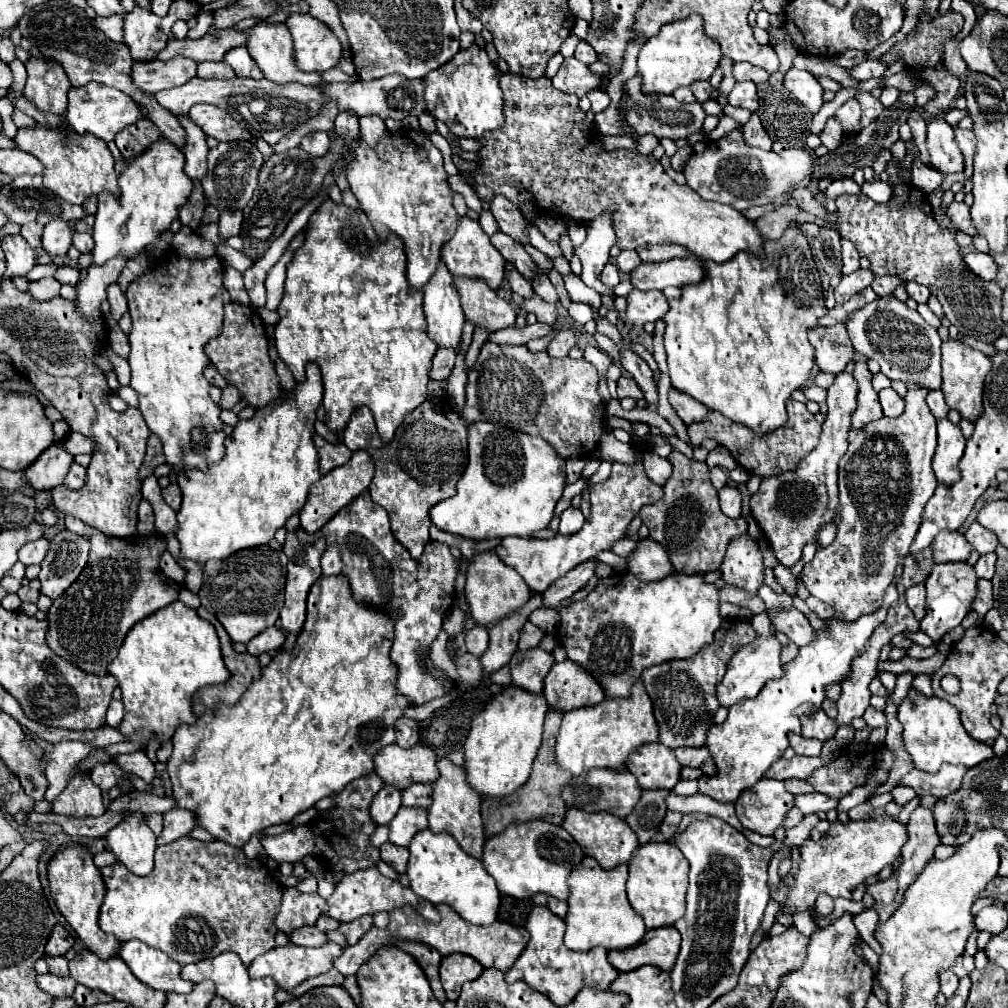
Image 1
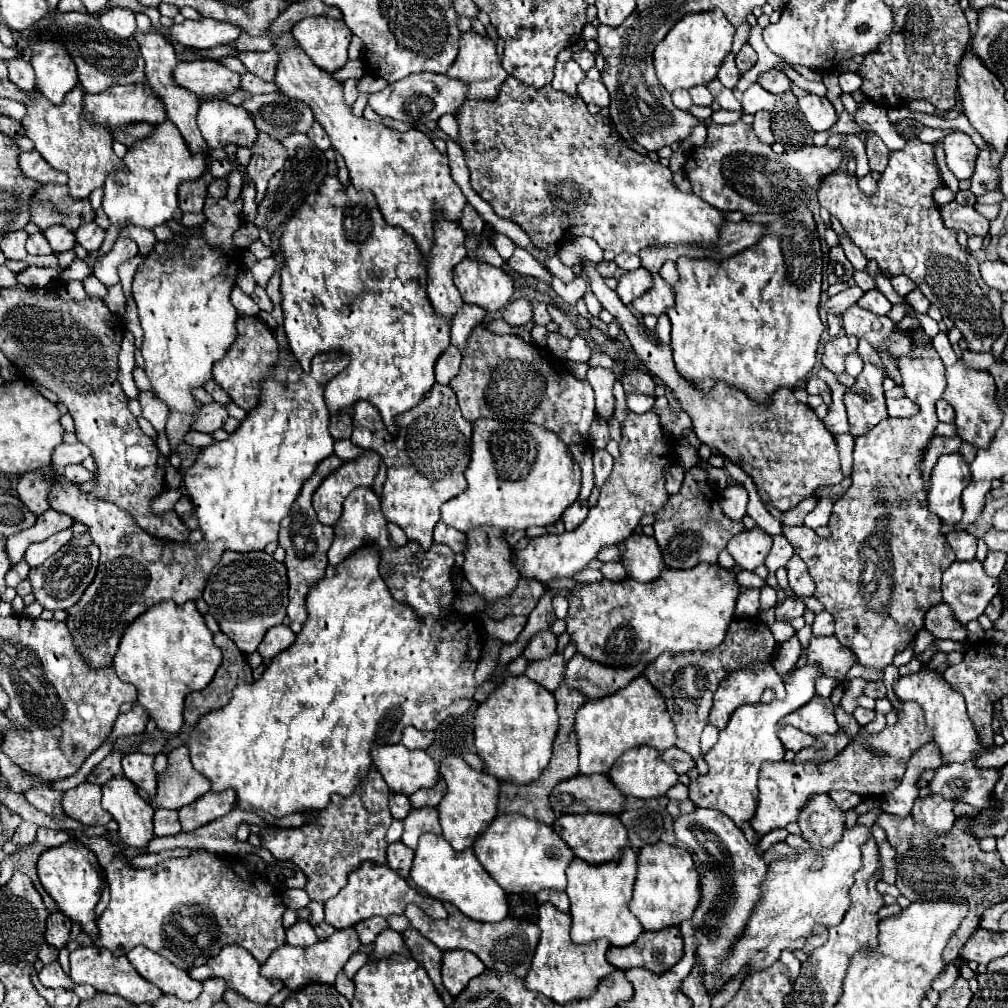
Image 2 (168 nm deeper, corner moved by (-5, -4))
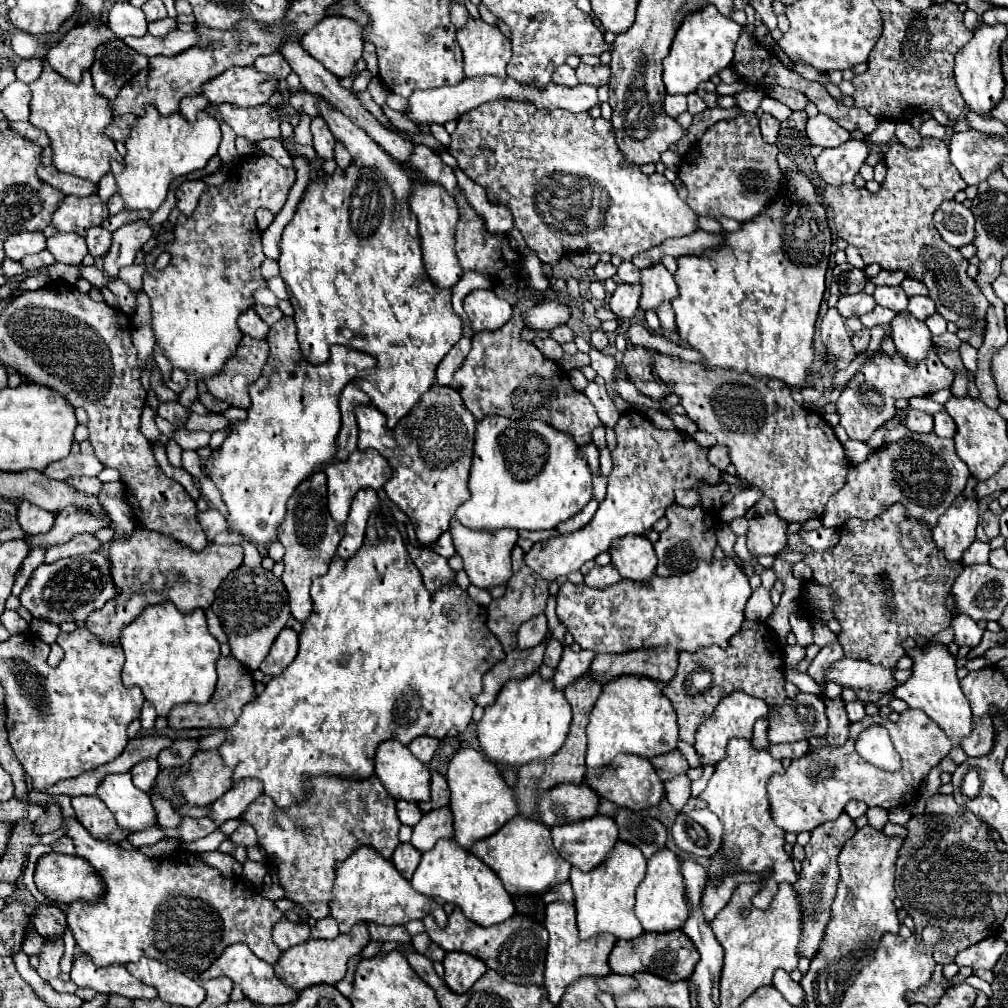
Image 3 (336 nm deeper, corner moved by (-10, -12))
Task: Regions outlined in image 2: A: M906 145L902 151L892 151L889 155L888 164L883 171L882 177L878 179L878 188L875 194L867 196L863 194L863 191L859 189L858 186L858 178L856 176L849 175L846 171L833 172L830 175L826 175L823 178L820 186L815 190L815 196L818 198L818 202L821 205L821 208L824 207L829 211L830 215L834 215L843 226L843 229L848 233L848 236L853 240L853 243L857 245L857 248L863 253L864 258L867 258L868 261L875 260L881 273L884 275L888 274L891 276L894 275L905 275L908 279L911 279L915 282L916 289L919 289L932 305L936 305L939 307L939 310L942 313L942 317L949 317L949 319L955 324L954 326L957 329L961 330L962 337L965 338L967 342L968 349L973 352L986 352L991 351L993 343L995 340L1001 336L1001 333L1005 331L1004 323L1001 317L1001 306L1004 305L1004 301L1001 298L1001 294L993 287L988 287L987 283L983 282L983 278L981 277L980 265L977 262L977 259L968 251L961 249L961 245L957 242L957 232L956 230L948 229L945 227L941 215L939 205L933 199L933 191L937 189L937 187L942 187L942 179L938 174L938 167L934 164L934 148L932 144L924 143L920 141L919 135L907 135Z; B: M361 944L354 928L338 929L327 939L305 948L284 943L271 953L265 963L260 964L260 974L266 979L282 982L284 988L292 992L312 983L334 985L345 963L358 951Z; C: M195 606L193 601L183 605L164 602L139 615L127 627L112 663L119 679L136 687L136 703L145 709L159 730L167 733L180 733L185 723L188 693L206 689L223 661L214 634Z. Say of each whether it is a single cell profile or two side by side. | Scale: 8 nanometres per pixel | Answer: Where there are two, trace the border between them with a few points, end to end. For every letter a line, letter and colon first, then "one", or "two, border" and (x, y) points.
A: one
B: one
C: one

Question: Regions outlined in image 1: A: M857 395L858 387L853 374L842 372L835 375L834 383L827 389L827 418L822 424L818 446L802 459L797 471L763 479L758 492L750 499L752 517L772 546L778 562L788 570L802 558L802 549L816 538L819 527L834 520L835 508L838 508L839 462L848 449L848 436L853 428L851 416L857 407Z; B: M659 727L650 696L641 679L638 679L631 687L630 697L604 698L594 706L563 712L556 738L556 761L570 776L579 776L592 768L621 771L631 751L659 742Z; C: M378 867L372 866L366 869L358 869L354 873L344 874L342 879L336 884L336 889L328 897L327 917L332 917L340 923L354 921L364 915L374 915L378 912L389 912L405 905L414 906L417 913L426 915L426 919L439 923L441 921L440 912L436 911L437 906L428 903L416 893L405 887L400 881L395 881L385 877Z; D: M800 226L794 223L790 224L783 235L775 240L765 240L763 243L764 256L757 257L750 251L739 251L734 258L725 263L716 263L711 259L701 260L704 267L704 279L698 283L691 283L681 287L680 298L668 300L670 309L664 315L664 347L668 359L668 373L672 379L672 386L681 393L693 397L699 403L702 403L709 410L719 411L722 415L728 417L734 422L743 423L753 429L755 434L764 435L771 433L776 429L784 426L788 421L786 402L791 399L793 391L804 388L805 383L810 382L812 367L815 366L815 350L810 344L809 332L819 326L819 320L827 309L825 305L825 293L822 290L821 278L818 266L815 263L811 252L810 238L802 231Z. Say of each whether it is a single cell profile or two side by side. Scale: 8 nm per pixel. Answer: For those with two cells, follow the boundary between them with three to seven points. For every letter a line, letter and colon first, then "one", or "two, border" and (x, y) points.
A: one
B: one
C: one
D: one

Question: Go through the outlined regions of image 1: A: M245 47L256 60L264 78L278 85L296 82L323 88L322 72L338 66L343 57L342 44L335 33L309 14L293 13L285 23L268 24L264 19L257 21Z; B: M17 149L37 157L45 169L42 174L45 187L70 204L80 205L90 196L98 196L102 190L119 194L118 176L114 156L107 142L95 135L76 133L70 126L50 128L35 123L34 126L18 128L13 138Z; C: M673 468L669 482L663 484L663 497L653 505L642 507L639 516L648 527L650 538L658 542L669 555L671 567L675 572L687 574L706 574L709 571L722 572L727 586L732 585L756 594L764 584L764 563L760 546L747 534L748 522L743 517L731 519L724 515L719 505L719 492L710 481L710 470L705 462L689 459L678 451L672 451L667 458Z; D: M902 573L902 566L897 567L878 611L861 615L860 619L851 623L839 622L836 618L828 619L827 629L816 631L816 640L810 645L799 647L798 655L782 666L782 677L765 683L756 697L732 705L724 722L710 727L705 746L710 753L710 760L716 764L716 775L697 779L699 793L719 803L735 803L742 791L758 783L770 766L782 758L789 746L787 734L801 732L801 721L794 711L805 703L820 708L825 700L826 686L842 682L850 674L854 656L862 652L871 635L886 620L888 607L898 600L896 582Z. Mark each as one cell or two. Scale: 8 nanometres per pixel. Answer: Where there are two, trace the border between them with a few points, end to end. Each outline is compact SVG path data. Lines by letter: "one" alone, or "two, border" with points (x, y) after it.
A: two, border (285, 23), (293, 40), (293, 53), (296, 65), (303, 70), (317, 71), (321, 74)
B: one
C: two, border (746, 534), (739, 534), (727, 543), (719, 569)
D: one

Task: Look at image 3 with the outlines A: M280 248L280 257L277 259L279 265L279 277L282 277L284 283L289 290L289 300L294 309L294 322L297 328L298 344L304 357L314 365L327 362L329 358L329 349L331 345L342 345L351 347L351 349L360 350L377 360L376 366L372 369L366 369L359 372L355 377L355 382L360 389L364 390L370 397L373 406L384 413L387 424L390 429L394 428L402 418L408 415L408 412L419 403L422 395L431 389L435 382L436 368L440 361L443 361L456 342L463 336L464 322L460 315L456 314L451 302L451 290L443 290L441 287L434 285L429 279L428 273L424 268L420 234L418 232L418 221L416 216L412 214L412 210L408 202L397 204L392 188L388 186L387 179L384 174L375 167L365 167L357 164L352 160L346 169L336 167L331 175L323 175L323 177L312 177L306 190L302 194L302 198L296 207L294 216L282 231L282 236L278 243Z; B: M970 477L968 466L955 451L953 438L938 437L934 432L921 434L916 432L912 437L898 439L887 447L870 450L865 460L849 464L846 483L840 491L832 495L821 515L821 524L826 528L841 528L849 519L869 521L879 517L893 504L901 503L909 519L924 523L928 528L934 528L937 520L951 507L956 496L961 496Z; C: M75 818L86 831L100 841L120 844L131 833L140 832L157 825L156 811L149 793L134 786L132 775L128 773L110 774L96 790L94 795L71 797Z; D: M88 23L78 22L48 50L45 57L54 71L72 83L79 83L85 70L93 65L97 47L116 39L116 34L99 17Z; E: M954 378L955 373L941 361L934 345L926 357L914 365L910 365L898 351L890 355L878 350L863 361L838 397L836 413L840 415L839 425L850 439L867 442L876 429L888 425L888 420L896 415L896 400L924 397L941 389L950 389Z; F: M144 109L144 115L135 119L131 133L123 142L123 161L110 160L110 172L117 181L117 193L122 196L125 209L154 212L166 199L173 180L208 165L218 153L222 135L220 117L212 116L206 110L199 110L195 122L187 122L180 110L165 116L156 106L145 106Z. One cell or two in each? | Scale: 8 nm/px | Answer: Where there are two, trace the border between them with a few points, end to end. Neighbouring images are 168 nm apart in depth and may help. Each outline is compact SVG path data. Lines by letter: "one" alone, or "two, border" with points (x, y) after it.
A: one
B: one
C: two, border (95, 793), (109, 809), (117, 824), (131, 832)
D: one
E: one
F: one

